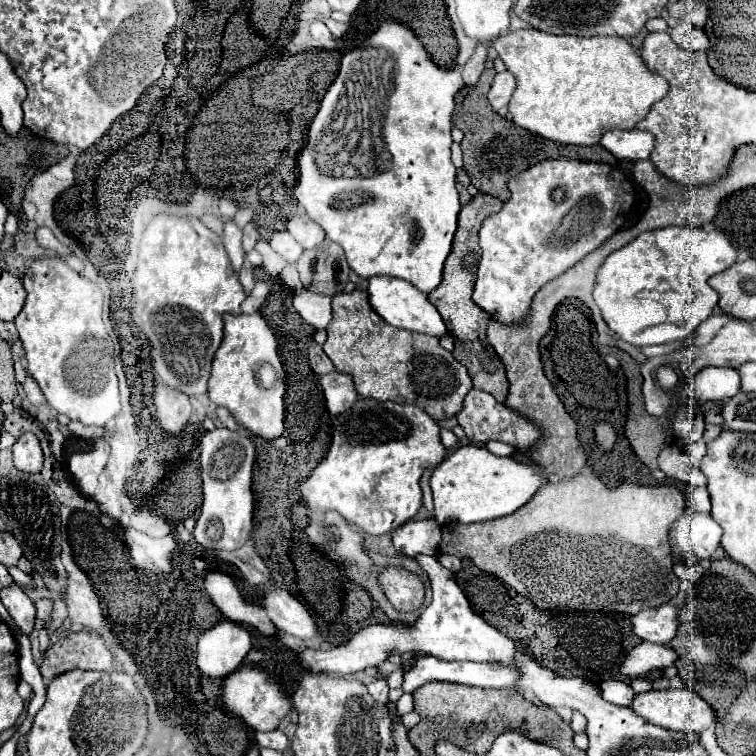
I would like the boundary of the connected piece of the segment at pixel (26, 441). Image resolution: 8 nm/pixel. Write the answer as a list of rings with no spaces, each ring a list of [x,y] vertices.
[[[34,433],[20,435],[20,439],[12,447],[12,453],[14,453],[14,465],[20,471],[40,473],[42,463],[44,463],[44,455],[42,455],[40,443],[38,443],[38,437]]]

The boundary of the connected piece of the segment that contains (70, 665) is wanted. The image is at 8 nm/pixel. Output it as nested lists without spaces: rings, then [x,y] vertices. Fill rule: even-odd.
[[[80,631],[58,643],[54,643],[40,665],[44,681],[52,681],[56,675],[62,675],[70,669],[98,669],[106,671],[112,667],[112,655],[102,641],[102,637]]]

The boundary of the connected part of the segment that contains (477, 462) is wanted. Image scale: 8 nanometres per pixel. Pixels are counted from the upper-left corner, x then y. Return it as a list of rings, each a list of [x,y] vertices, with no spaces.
[[[462,445],[454,449],[430,477],[434,493],[434,519],[444,523],[478,523],[514,513],[526,505],[538,487],[550,481],[540,463],[522,463],[514,457],[498,457],[482,445]]]

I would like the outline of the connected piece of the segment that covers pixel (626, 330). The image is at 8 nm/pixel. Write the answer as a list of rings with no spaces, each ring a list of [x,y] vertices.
[[[680,225],[646,231],[602,263],[594,301],[604,321],[622,341],[636,347],[682,341],[718,305],[718,295],[710,295],[708,279],[726,271],[736,261],[736,255],[738,251],[718,229],[704,231],[702,227]]]

